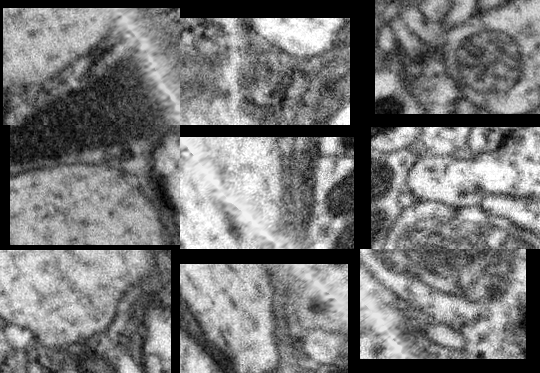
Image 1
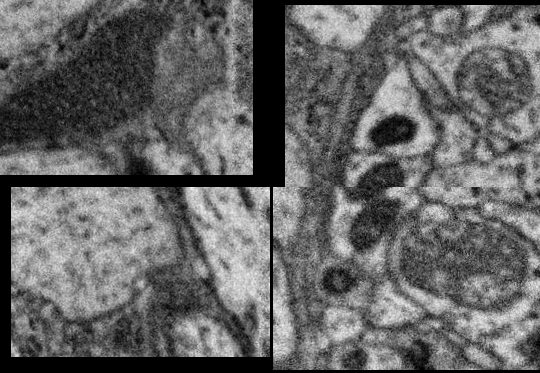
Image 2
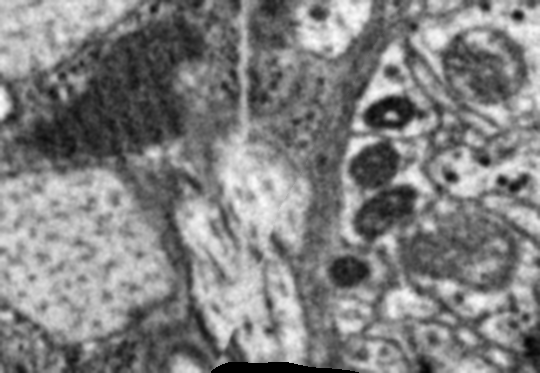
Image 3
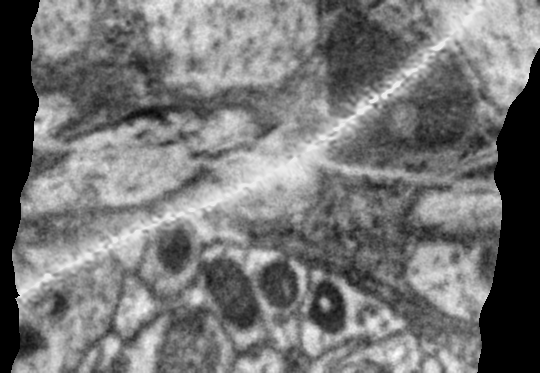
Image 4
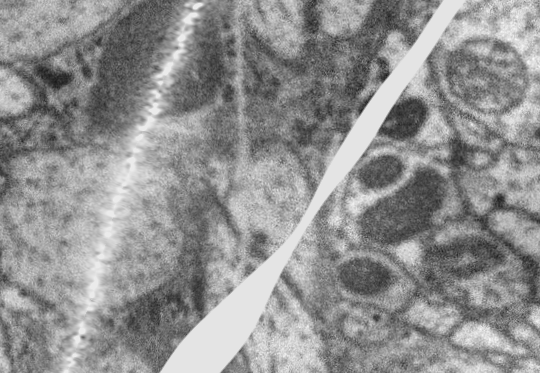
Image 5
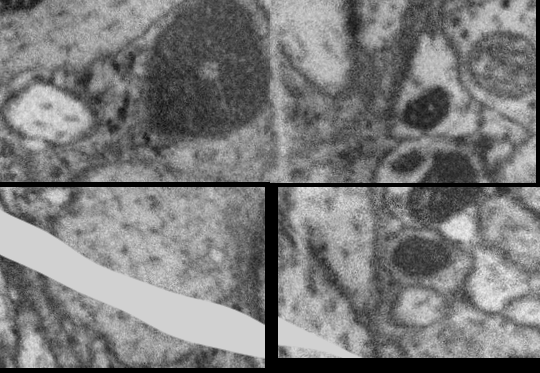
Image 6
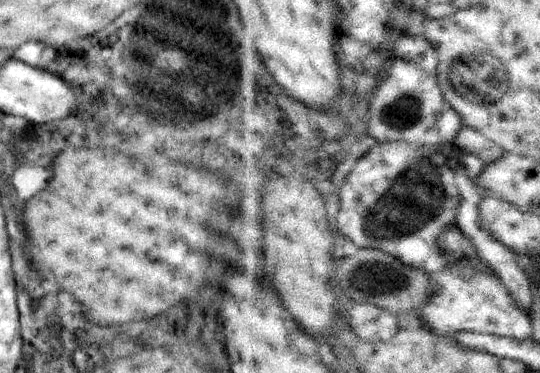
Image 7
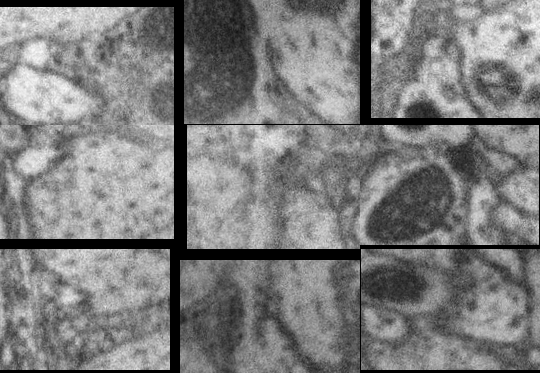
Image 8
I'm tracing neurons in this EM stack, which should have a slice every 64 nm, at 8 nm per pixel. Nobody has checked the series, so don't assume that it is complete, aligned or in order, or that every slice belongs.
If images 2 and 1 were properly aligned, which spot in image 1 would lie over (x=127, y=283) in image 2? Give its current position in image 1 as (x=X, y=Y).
(x=111, y=307)

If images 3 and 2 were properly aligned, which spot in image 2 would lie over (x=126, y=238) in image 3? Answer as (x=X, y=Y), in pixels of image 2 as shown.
(x=141, y=210)

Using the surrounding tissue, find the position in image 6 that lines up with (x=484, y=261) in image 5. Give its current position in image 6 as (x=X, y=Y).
(x=522, y=229)

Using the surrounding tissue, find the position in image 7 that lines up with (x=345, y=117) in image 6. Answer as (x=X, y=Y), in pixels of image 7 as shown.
(x=315, y=118)

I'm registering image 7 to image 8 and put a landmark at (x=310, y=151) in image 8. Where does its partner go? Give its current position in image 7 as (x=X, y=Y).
(x=299, y=147)

